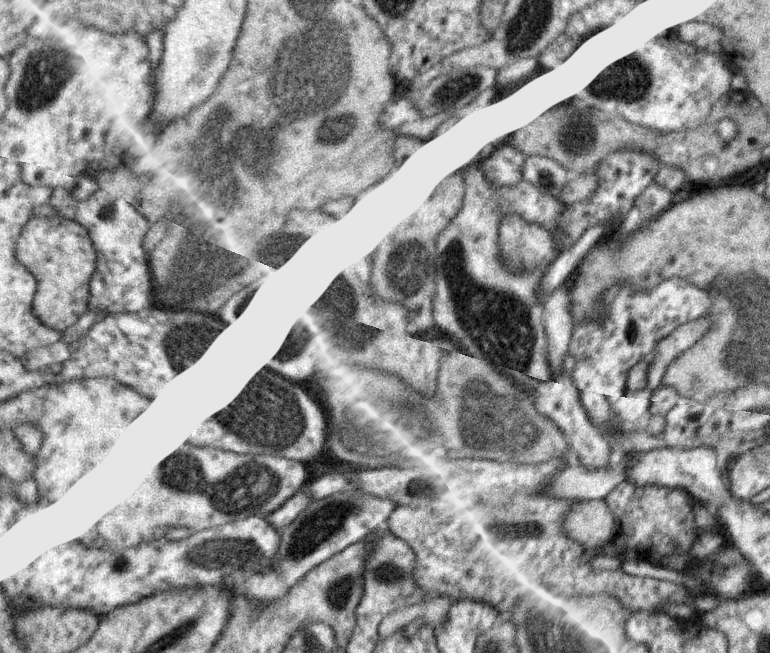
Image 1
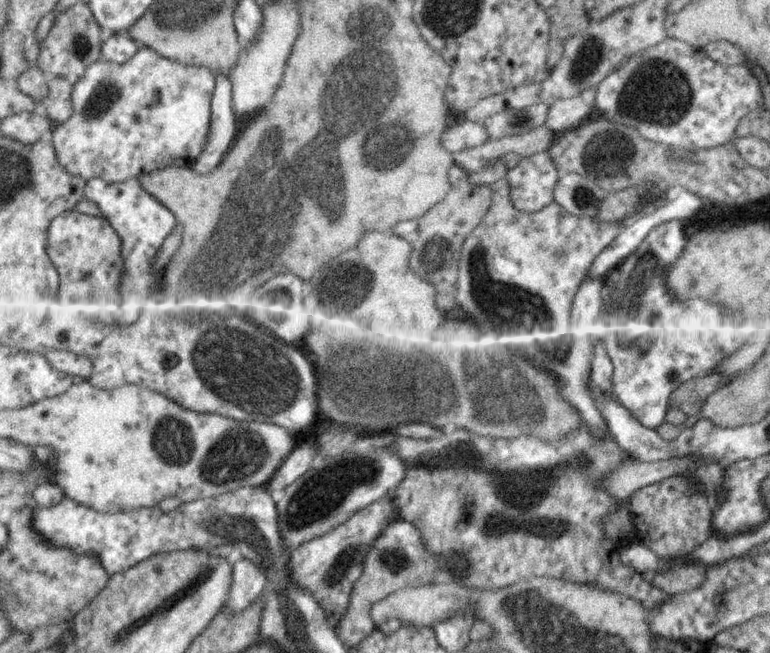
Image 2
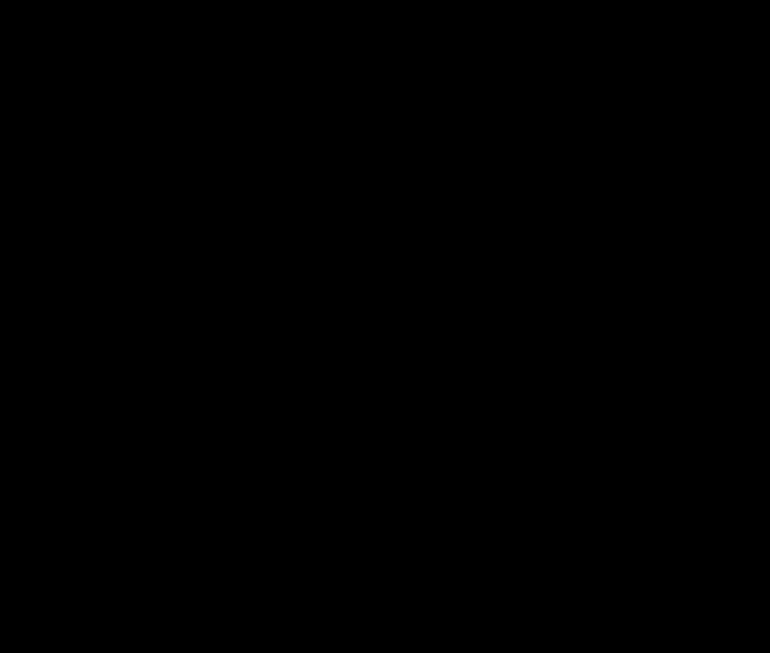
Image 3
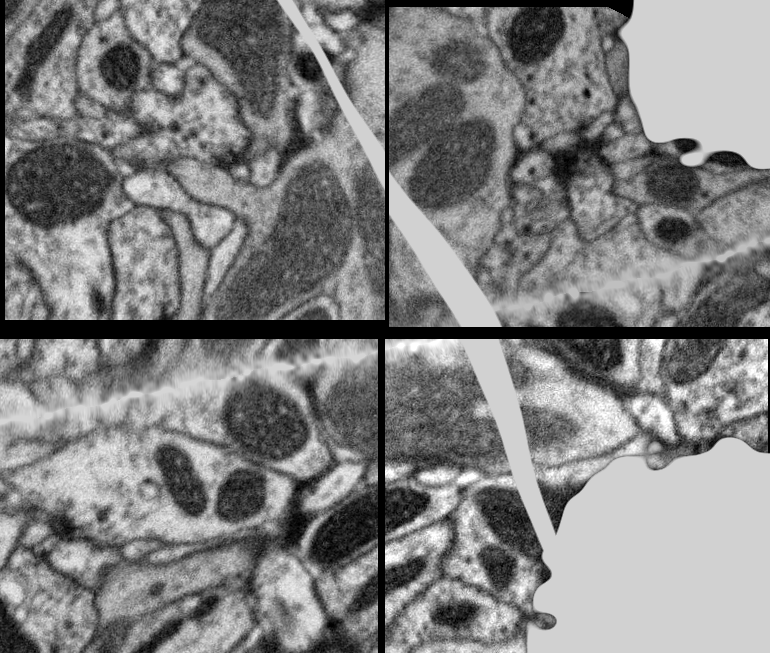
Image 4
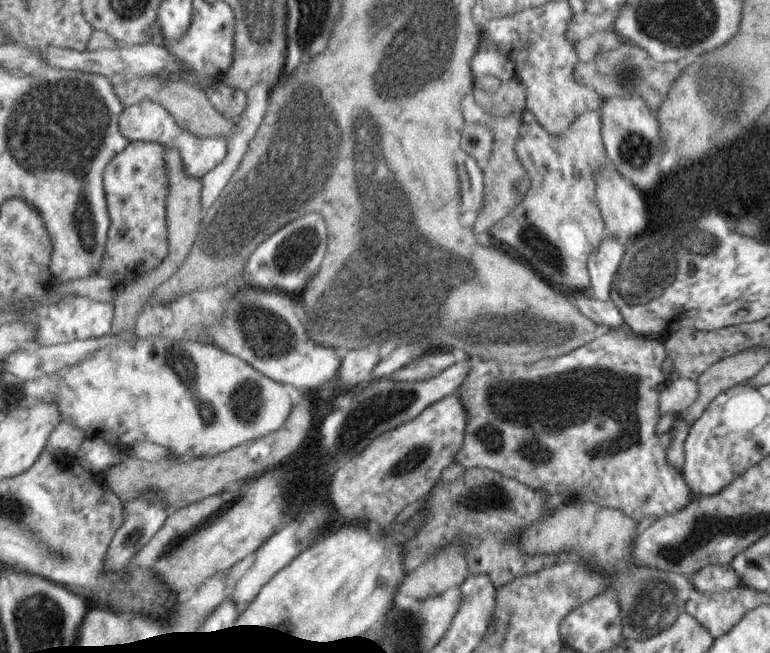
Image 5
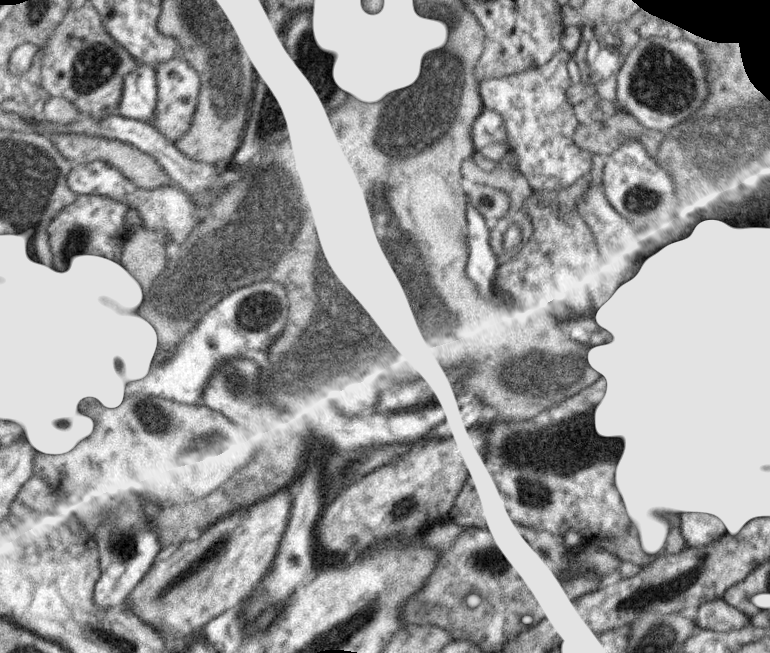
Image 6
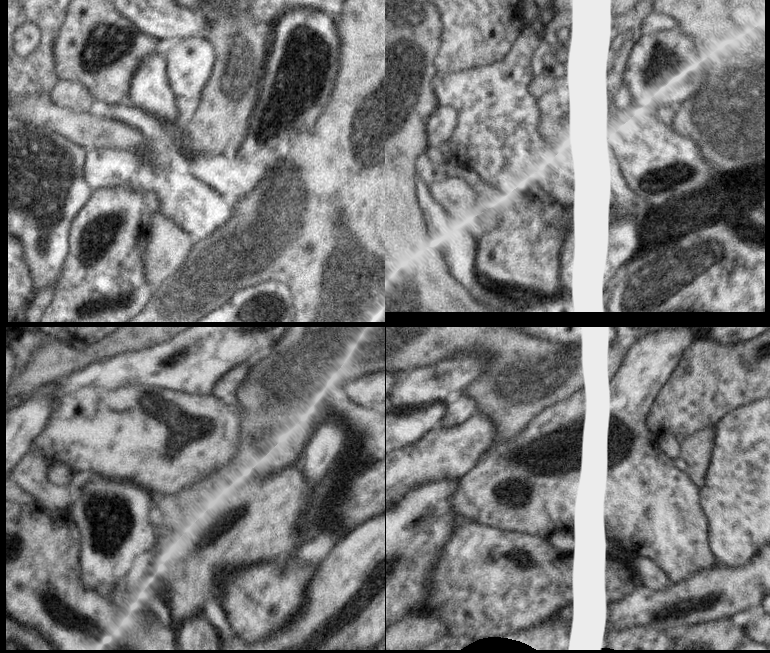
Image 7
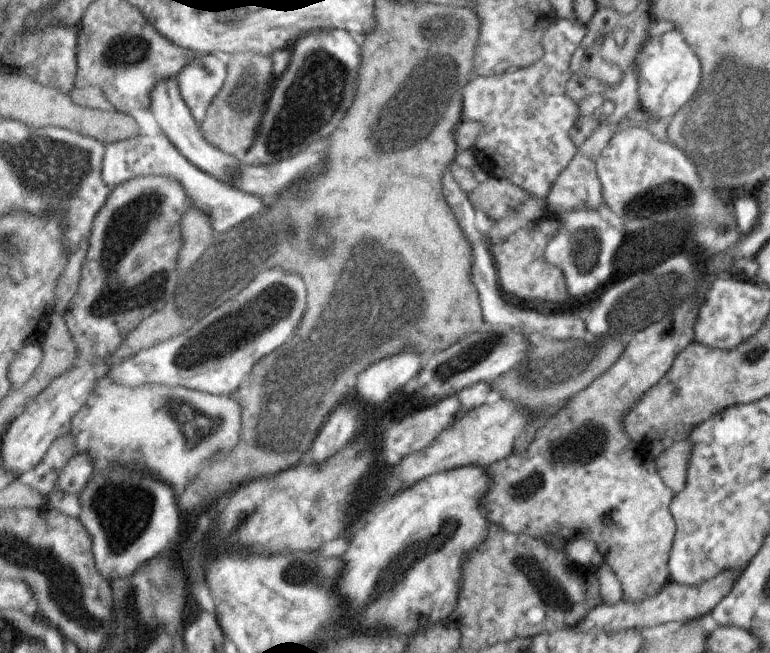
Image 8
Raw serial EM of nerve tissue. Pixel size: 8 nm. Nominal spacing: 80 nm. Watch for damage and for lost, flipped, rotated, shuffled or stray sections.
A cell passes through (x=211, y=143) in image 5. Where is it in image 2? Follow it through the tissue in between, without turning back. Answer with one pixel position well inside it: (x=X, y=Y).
(x=144, y=224)

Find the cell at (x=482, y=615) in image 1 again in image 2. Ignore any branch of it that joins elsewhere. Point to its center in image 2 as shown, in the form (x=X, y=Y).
(x=454, y=636)

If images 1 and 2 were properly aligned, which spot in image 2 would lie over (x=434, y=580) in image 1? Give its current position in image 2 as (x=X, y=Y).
(x=427, y=564)

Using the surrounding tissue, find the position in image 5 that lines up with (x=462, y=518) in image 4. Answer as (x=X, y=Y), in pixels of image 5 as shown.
(x=456, y=403)

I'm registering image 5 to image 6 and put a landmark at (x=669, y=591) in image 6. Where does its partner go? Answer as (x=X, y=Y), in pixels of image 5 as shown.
(x=673, y=554)

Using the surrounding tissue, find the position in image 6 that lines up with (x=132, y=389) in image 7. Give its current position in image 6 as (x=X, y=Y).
(x=138, y=405)

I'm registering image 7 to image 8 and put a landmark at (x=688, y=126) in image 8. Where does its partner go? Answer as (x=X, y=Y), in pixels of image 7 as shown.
(x=697, y=109)

